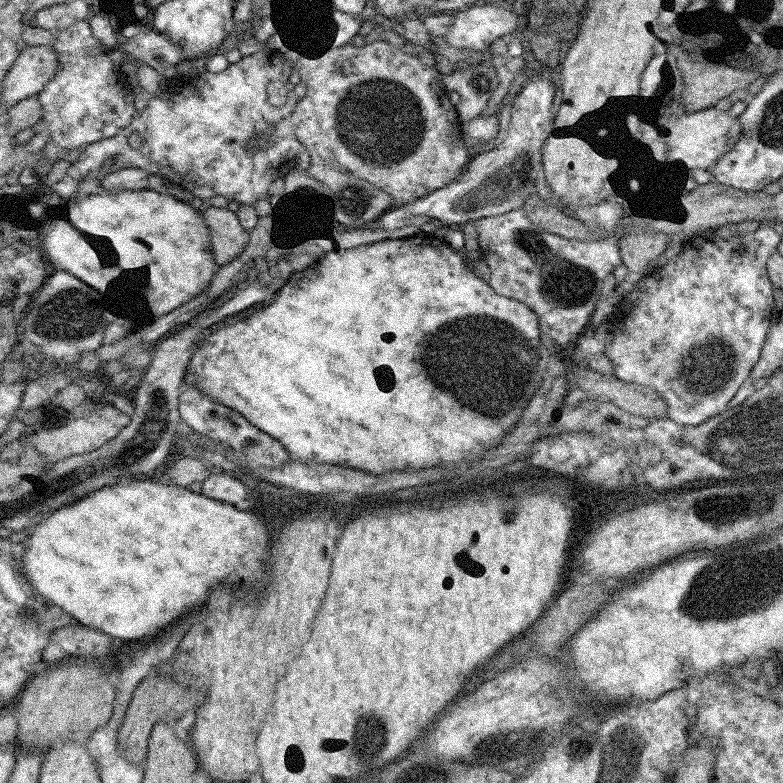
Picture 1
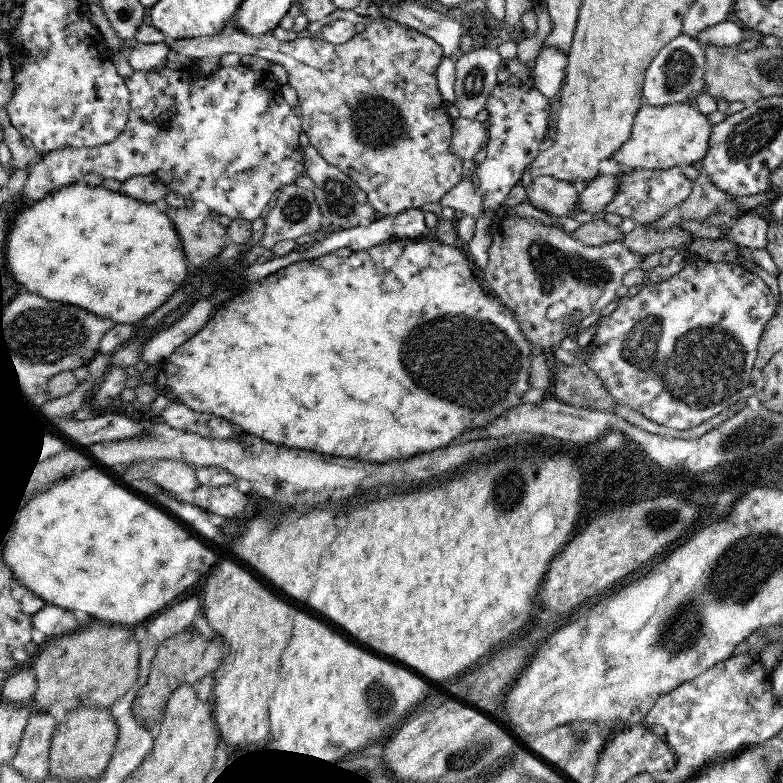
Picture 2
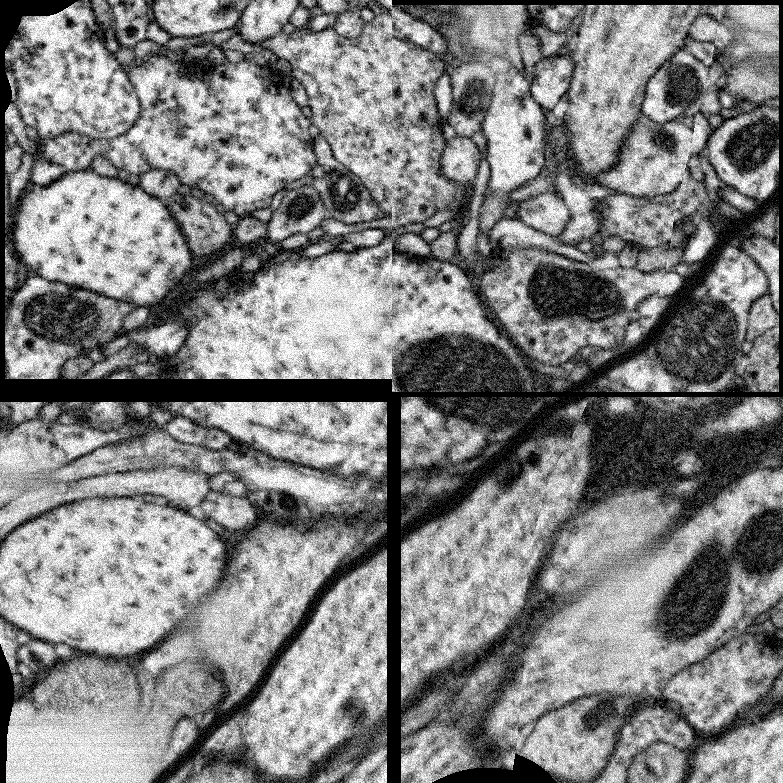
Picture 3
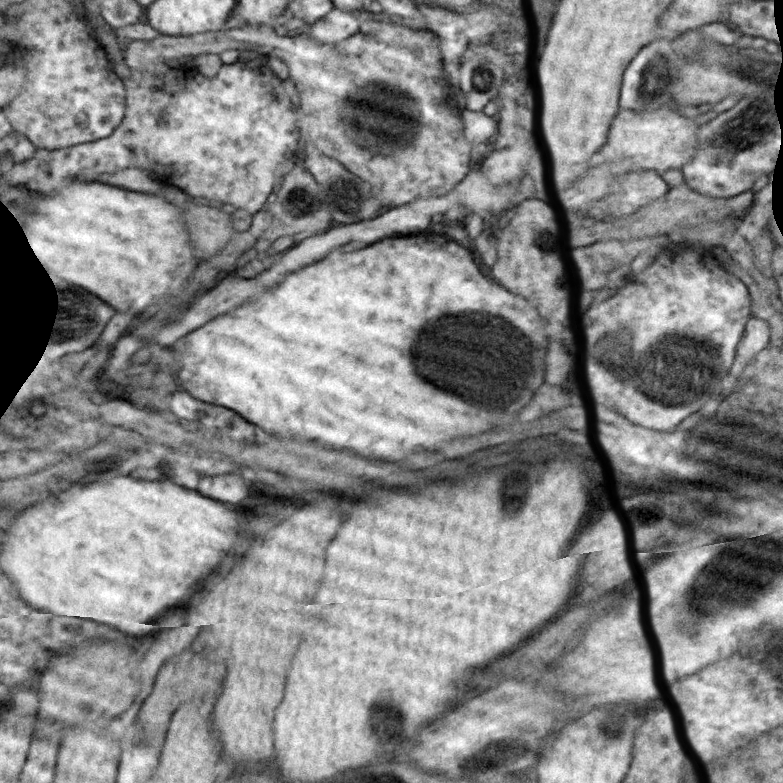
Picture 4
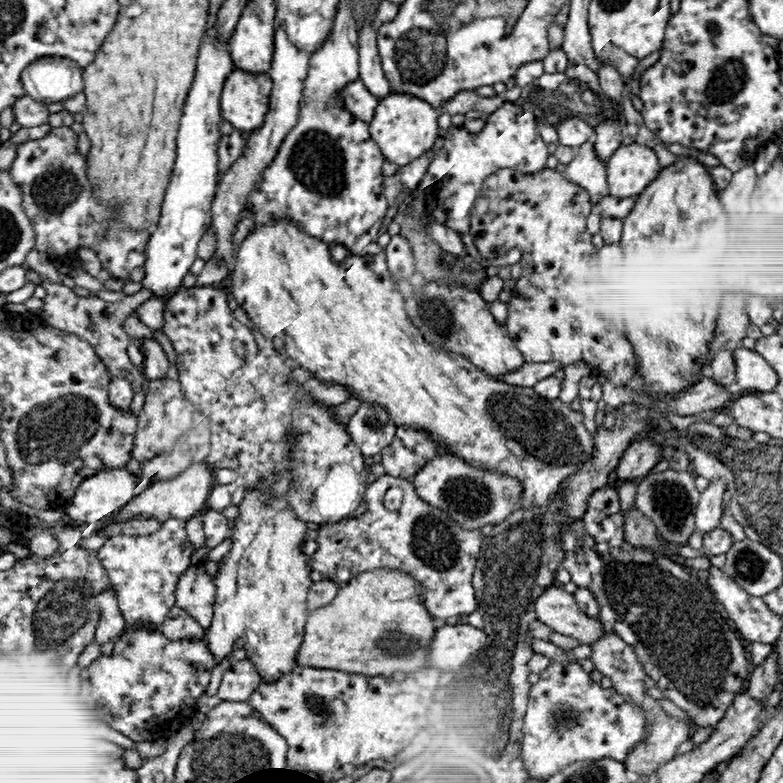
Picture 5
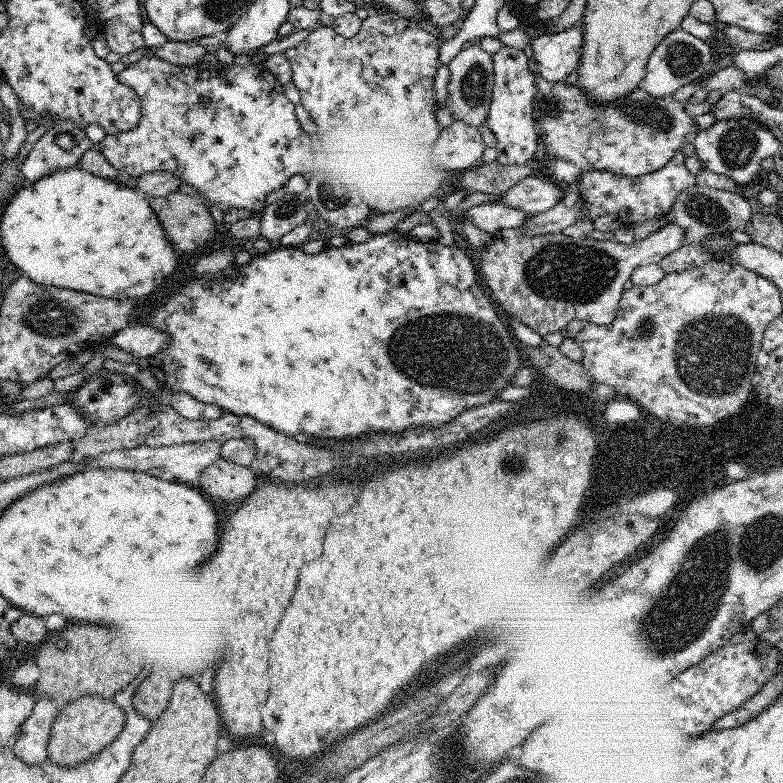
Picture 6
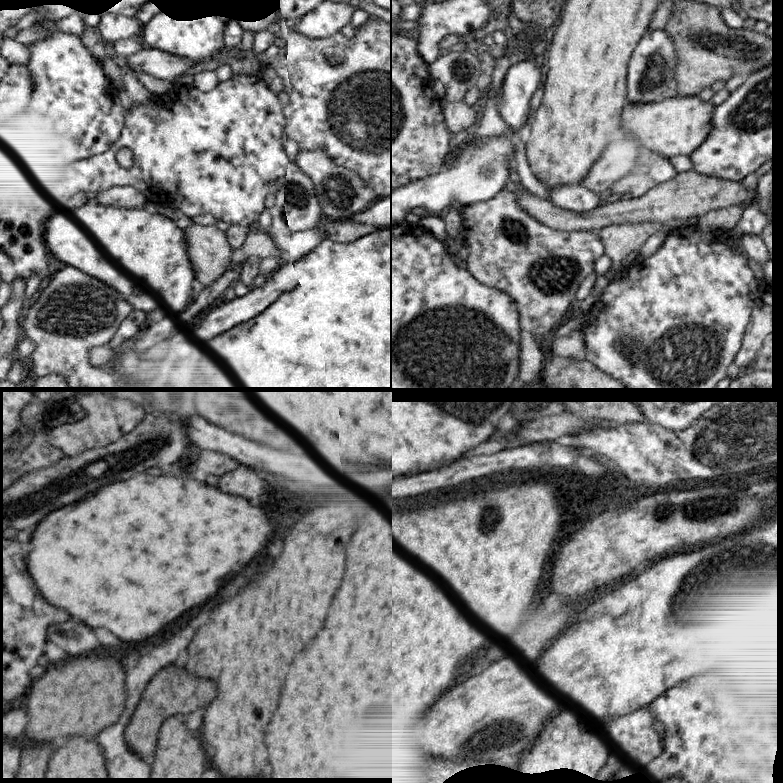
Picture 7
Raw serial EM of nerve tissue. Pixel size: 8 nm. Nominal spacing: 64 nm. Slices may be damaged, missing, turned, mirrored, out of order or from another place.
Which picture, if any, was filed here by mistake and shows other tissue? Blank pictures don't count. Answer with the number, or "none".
5

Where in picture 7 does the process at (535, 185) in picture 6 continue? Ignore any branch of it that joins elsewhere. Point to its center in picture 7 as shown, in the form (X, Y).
(576, 198)

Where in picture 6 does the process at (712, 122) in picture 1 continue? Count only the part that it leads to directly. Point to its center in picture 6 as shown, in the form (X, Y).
(640, 135)

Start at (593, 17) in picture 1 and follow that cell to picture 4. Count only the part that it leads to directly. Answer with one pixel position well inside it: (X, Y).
(607, 16)

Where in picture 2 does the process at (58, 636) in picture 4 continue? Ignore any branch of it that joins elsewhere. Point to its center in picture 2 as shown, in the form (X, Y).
(53, 622)

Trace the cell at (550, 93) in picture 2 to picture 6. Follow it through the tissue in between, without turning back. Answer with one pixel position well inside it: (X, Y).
(557, 55)

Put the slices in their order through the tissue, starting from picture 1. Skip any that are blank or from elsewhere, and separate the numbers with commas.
1, 7, 4, 2, 3, 6

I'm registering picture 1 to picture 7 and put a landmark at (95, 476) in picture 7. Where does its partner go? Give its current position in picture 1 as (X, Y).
(81, 480)

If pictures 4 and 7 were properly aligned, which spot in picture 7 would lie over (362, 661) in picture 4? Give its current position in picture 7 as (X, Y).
(359, 660)

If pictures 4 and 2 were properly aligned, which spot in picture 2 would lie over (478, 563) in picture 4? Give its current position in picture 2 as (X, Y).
(471, 574)

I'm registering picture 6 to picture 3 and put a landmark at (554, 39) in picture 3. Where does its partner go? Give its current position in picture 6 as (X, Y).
(557, 21)

